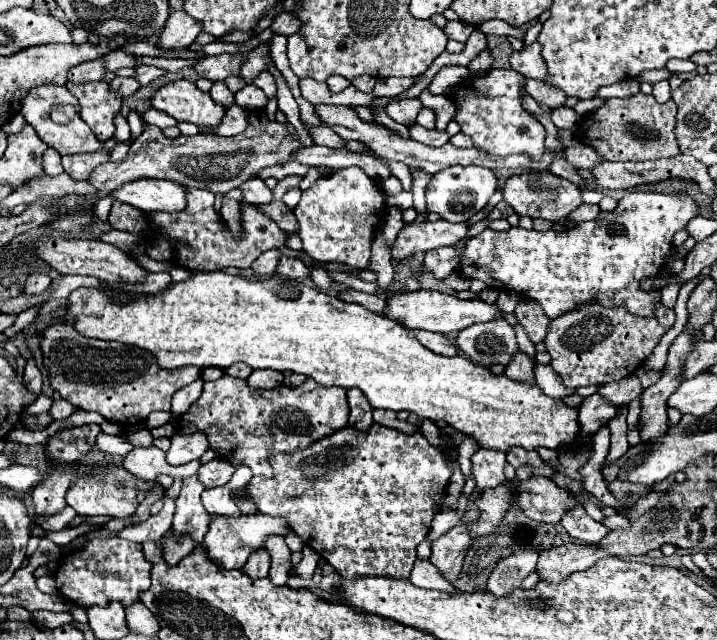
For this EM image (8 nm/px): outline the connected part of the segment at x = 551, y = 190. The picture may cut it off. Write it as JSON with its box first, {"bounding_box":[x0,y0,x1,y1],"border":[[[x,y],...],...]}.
{"bounding_box":[505,171,583,223],"border":[[[531,171],[531,173],[519,173],[507,179],[505,183],[505,201],[513,207],[513,211],[523,217],[531,217],[531,219],[547,219],[551,223],[557,223],[561,219],[567,219],[571,211],[575,211],[583,199],[581,199],[581,189],[577,185],[573,185],[567,179],[555,177],[553,173],[547,171]]]}

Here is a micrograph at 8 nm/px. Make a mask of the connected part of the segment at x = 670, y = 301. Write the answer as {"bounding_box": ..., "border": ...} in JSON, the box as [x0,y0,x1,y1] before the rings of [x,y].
{"bounding_box":[661,284,680,309],"border":[[[672,284],[665,286],[661,291],[661,303],[665,305],[665,307],[669,307],[669,309],[673,309],[675,302],[677,300],[680,284]]]}

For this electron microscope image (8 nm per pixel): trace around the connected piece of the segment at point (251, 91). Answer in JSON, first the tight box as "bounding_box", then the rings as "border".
{"bounding_box":[235,85,267,109],"border":[[[247,85],[235,93],[235,103],[239,107],[245,107],[245,109],[265,109],[267,95],[259,87]]]}

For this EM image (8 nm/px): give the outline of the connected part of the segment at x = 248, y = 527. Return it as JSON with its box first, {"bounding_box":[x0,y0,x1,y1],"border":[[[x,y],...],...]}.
{"bounding_box":[205,511,289,569],"border":[[[259,511],[251,515],[241,515],[237,519],[233,517],[215,517],[209,525],[209,531],[205,535],[205,547],[209,549],[209,557],[219,563],[225,569],[241,569],[247,561],[247,557],[253,551],[259,551],[265,547],[265,541],[273,535],[285,535],[289,533],[289,525],[283,517],[267,517]]]}

